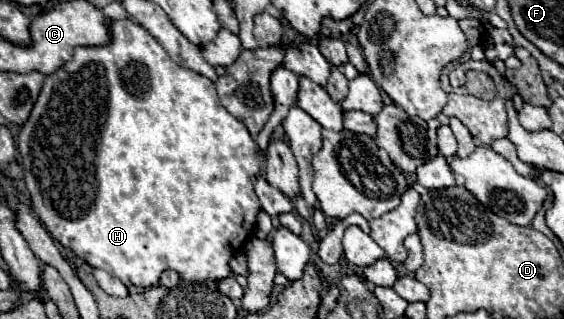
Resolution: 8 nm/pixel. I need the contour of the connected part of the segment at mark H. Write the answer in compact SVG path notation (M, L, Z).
M116 19L108 25L110 43L100 47L76 47L74 57L64 63L60 69L50 73L44 79L42 91L34 103L34 109L28 121L22 125L18 135L18 151L22 155L24 165L24 181L32 199L32 209L38 213L50 235L60 241L64 247L72 249L80 259L90 263L96 269L104 269L110 275L118 277L126 287L154 287L162 271L172 269L184 281L220 281L226 279L232 271L228 261L236 253L236 249L246 241L256 223L256 215L262 209L260 201L254 193L254 181L264 171L264 151L250 137L248 129L232 117L220 103L214 83L196 73L172 63L170 55L160 47L160 43L138 23L132 19Z

